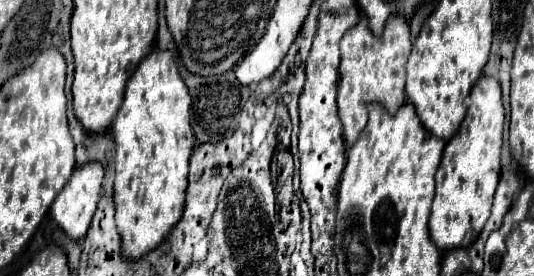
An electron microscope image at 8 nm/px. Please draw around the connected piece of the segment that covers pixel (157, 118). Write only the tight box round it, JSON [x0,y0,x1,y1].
[112,47,194,259]

